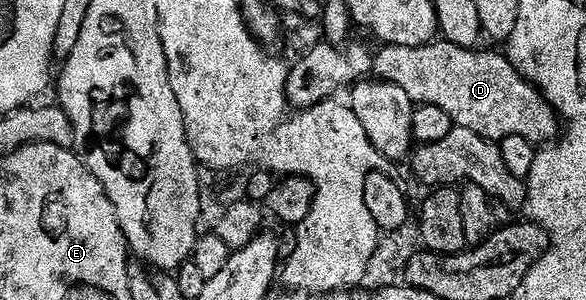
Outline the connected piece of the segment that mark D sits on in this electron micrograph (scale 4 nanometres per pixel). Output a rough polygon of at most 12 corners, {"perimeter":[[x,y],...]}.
{"perimeter":[[444,39],[376,50],[372,76],[456,128],[534,147],[559,114],[508,56]]}

